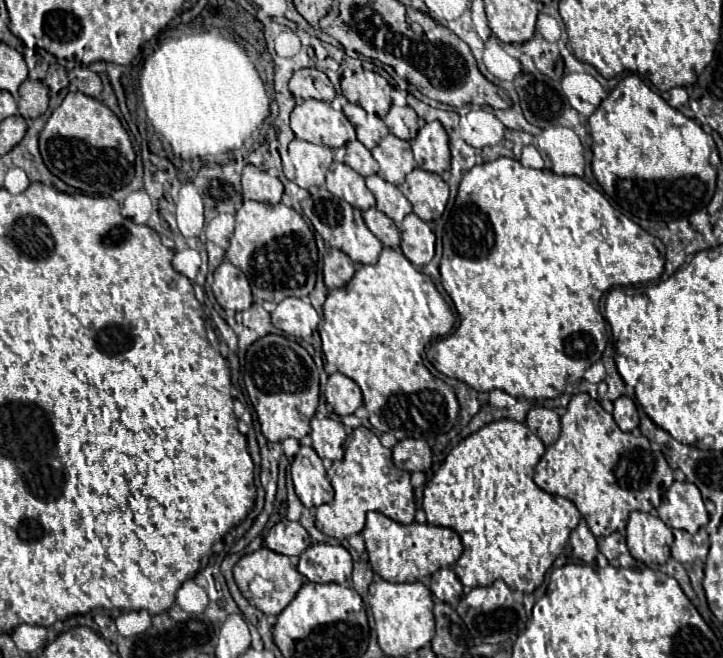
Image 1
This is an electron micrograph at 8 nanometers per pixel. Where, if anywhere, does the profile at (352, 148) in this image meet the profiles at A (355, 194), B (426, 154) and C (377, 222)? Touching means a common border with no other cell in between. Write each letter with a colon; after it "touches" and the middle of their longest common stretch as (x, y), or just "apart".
A: touches (350, 167)
B: apart
C: apart

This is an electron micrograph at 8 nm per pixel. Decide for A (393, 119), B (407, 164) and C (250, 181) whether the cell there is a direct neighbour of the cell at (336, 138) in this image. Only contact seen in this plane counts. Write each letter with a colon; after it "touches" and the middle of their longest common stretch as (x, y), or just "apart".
A: apart
B: apart
C: apart

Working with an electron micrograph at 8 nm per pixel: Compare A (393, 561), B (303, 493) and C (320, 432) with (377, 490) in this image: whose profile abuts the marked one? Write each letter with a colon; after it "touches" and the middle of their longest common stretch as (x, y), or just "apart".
A: touches (386, 516)
B: touches (332, 490)
C: touches (343, 449)

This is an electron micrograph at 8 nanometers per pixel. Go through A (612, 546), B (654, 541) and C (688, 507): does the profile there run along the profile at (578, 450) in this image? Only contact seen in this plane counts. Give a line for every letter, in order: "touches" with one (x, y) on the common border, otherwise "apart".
A: touches (610, 534)
B: touches (631, 512)
C: touches (666, 489)

